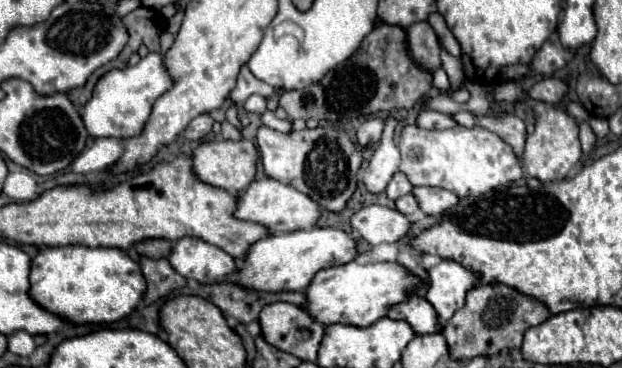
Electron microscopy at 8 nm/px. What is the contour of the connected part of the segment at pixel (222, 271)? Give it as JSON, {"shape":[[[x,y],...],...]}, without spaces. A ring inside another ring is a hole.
{"shape":[[[198,237],[178,239],[168,261],[180,275],[196,277],[200,283],[214,283],[236,271],[236,263],[226,251]]]}

